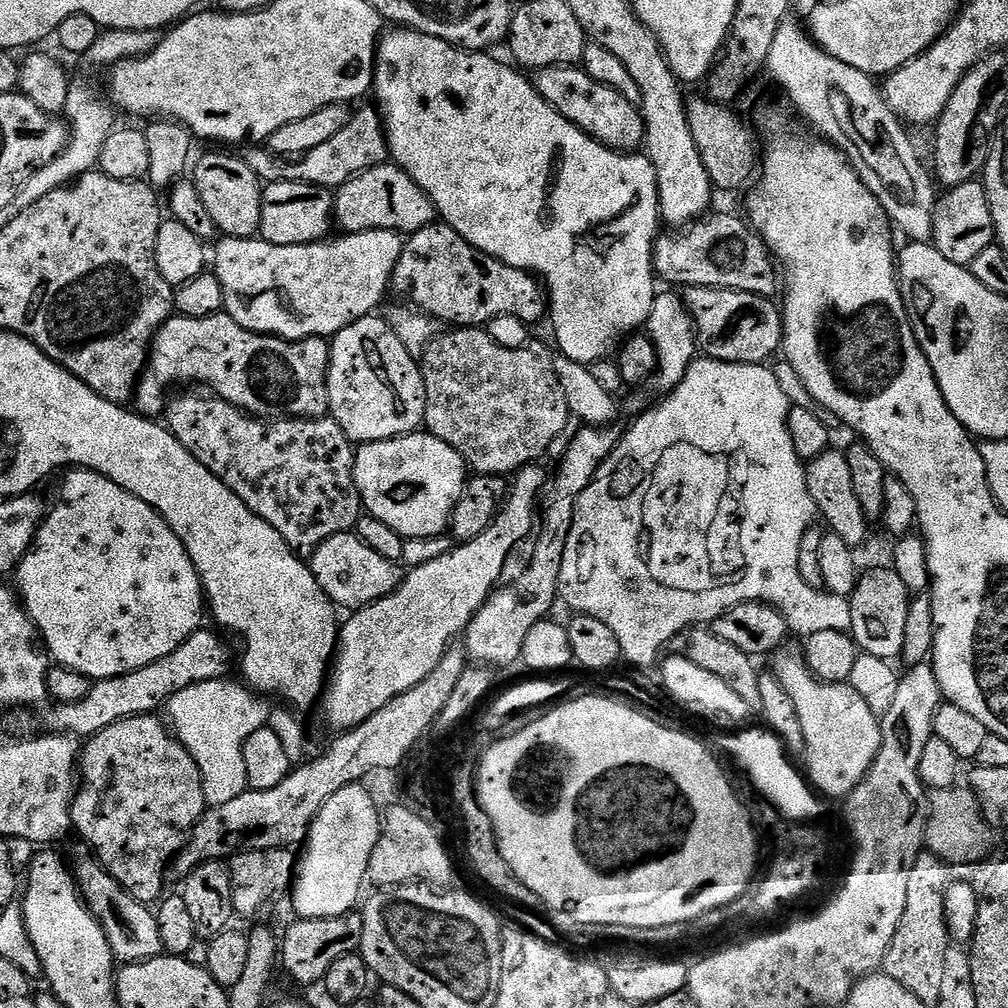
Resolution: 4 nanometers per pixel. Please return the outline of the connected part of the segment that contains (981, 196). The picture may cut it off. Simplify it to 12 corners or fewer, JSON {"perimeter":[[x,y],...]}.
{"perimeter":[[979,179],[937,199],[930,243],[971,266],[995,240]]}

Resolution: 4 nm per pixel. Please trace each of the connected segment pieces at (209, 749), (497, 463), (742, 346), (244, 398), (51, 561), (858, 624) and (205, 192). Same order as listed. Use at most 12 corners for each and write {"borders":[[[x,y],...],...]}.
{"borders":[[[232,678],[169,698],[204,799],[249,791],[244,747],[270,705]],[[480,326],[418,360],[423,427],[477,476],[535,465],[567,430],[553,349]],[[683,289],[707,359],[767,365],[784,343],[775,299]],[[173,314],[152,337],[134,408],[171,384],[257,418],[324,418],[327,339]],[[65,471],[14,572],[47,655],[95,682],[206,620],[186,546]],[[891,566],[865,571],[850,597],[861,653],[903,653],[910,594]],[[212,152],[190,179],[217,233],[255,237],[262,182],[239,155]]]}

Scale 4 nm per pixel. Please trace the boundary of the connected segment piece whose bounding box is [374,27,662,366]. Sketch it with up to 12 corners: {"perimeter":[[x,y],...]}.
{"perimeter":[[410,28],[391,159],[470,246],[548,279],[591,366],[658,295],[656,171],[511,63]]}

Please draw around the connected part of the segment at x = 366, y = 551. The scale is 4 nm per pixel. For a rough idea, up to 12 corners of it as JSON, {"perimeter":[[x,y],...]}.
{"perimeter":[[355,531],[312,551],[332,603],[359,610],[393,596],[406,575]]}

